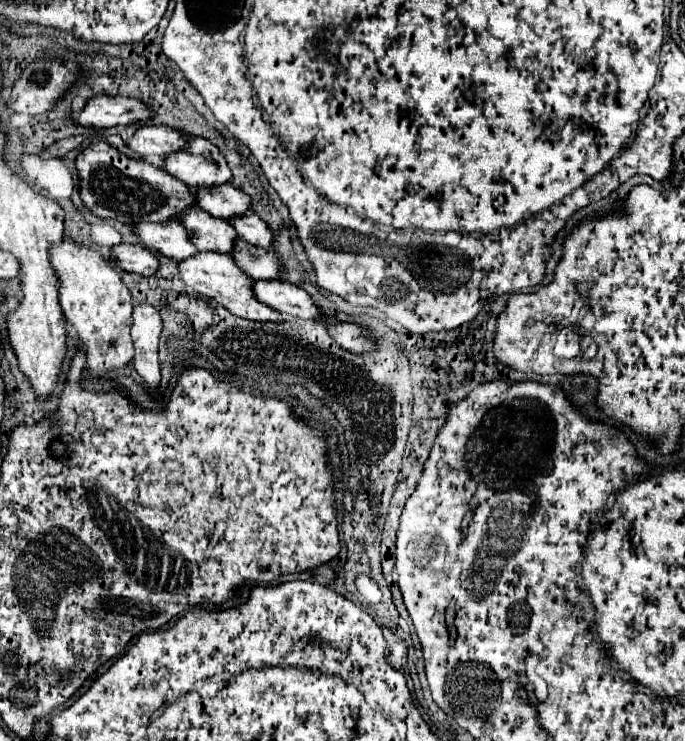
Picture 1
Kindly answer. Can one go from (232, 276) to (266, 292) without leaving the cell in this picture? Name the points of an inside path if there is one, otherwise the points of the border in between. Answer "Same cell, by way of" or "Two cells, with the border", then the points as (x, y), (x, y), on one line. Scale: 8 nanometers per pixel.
Two cells, with the border (254, 281), (253, 290), (257, 300), (267, 304), (273, 310), (283, 313), (287, 318)

